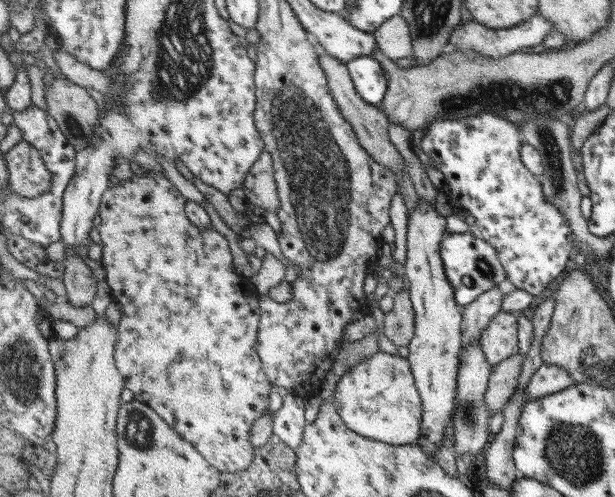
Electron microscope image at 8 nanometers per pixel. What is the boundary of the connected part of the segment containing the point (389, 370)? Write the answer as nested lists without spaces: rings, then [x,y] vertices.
[[[379,351],[349,370],[337,384],[336,409],[353,431],[391,445],[413,445],[423,435],[423,399],[409,359]]]

